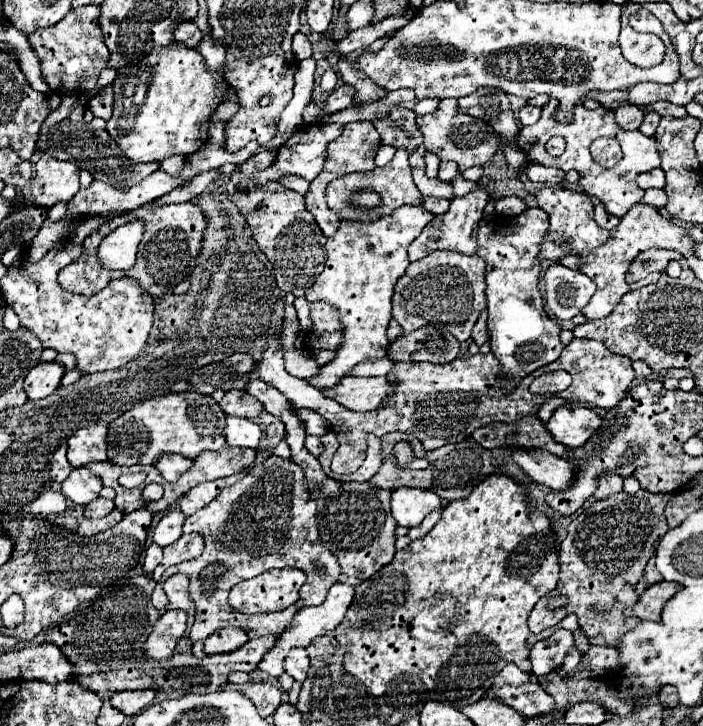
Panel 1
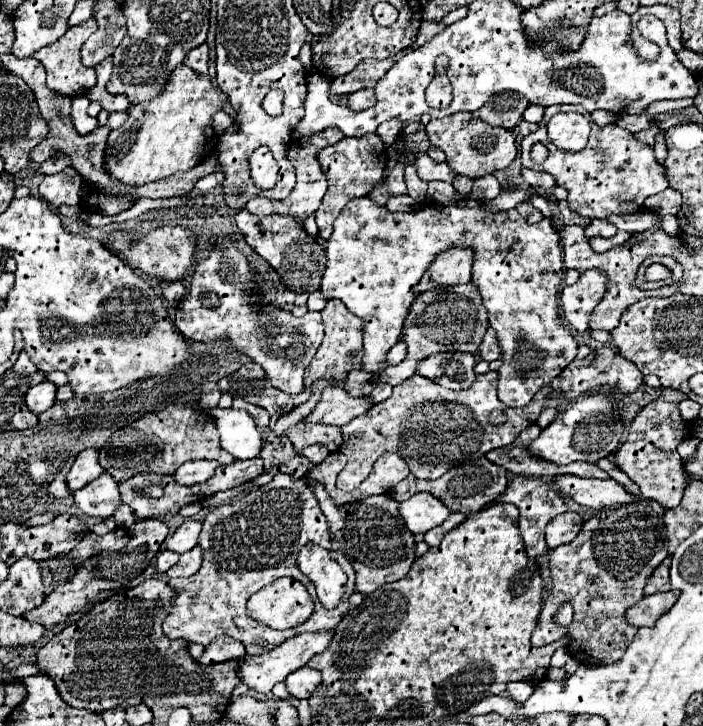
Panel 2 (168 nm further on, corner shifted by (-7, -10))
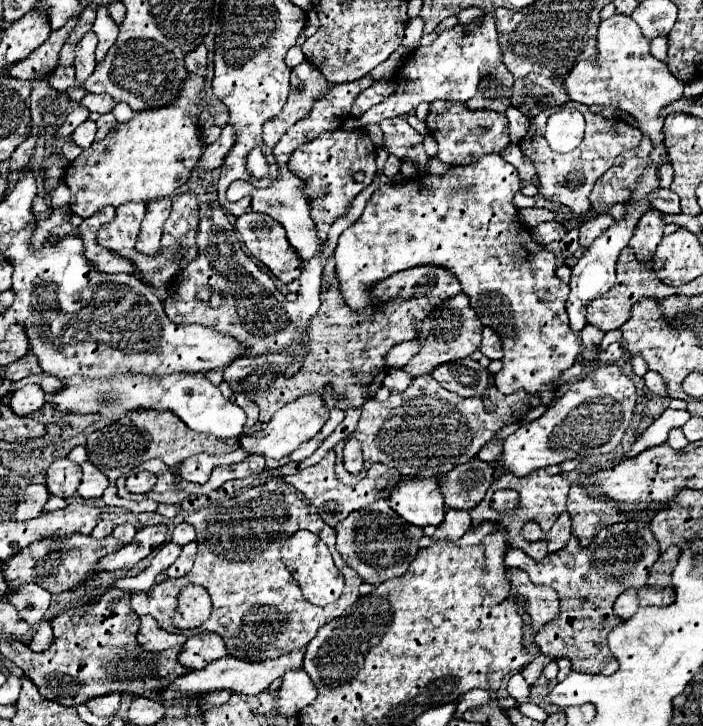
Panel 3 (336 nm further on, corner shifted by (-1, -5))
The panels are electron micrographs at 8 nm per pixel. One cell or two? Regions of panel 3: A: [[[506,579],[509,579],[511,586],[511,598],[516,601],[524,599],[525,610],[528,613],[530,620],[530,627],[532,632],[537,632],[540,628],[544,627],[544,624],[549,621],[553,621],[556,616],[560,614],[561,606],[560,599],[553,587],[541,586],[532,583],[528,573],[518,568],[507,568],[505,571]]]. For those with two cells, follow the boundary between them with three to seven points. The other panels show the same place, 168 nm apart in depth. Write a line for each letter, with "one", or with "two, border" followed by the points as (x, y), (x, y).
A: one

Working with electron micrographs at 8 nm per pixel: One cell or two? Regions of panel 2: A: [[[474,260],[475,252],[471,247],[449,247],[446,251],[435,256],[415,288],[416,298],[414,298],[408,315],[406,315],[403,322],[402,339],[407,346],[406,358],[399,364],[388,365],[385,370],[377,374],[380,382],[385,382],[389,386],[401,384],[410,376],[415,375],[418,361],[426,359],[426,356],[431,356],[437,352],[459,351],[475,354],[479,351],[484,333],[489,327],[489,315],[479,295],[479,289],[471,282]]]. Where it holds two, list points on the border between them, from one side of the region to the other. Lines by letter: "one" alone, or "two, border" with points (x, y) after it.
A: two, border (470, 281), (434, 286), (417, 293)

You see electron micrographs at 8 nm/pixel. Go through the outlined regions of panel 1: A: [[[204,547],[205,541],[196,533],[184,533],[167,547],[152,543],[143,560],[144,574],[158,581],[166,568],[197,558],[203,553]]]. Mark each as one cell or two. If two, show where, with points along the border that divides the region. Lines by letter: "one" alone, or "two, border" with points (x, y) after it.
A: two, border (164, 547), (160, 562), (152, 571), (151, 576)

